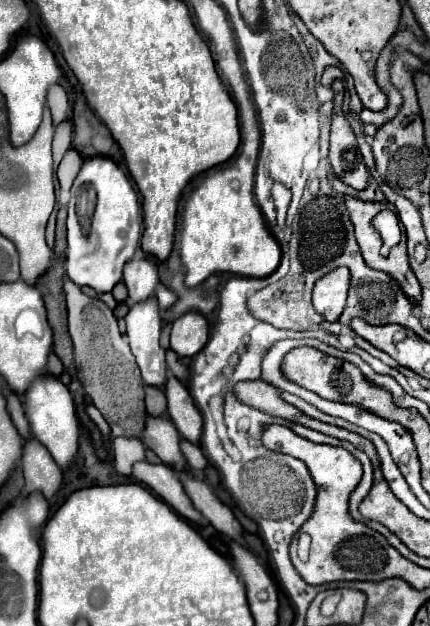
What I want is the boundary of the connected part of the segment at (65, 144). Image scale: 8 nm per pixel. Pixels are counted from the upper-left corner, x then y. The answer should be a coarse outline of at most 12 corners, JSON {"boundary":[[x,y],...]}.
{"boundary":[[71,122],[55,128],[53,162],[61,162],[71,148]]}

